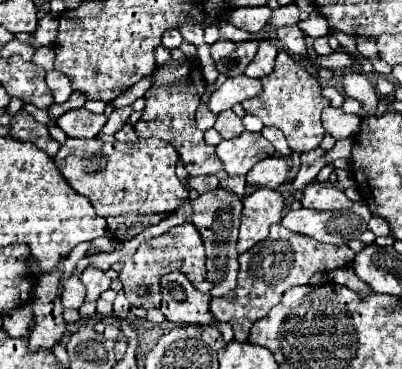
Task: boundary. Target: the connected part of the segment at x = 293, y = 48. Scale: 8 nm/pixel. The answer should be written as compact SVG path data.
M297 25L277 29L277 41L295 55L305 53L305 37L303 37L303 31Z

